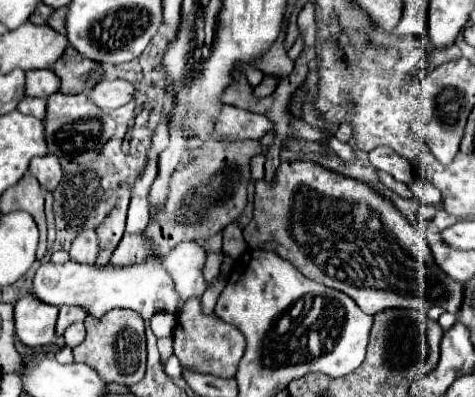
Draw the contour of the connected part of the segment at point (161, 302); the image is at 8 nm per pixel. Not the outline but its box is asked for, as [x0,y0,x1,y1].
[32,255,178,319]

